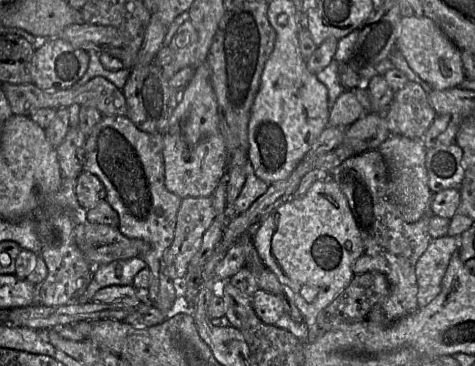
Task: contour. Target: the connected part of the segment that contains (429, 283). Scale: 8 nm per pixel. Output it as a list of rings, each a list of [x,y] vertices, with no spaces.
[[[459,236],[432,238],[415,265],[419,308],[428,305],[440,292],[449,260],[459,251]]]

